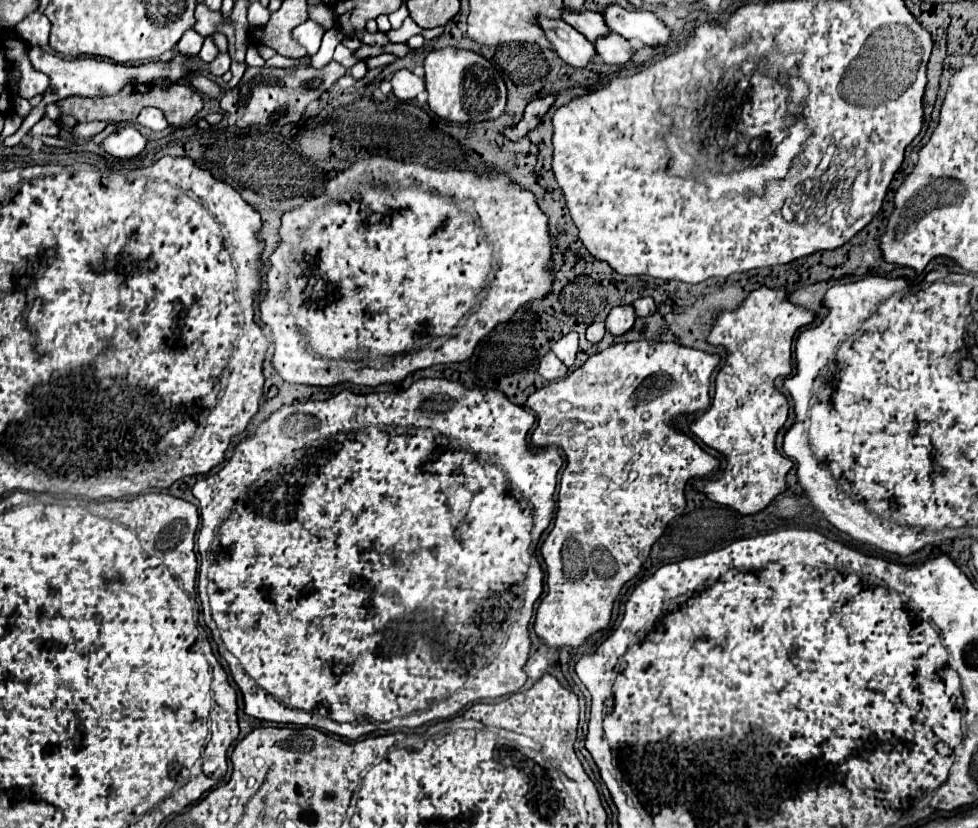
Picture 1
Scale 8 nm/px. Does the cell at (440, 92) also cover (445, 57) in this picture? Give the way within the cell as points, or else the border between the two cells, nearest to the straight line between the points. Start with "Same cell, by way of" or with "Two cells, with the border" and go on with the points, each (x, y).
Same cell, by way of (445, 75)

